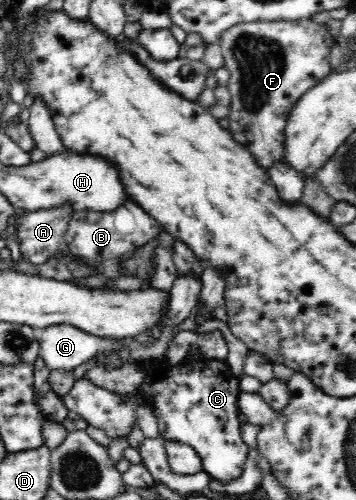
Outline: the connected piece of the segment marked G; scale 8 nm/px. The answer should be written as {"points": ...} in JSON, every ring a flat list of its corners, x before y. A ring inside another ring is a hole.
{"points":[[72,324,49,325,35,333,40,342,40,355,50,371,71,371,98,354,119,354,123,350,119,340,91,335]]}

